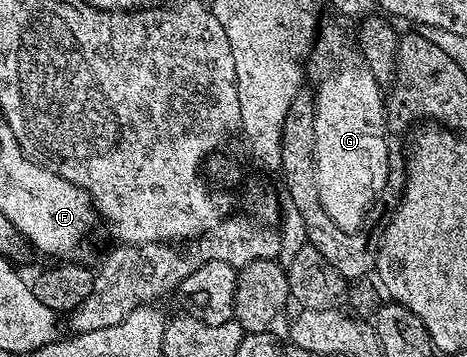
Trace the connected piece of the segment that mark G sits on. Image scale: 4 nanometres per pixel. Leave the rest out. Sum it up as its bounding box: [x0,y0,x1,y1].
[305,30,391,233]

